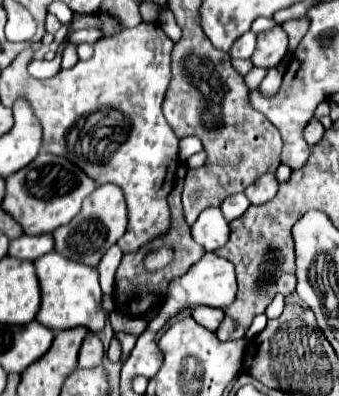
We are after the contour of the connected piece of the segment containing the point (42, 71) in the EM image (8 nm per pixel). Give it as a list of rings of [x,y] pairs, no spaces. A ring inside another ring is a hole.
[[[60,44],[54,60],[32,60],[28,64],[28,74],[36,80],[46,80],[56,76],[61,70],[61,57],[64,52],[64,44]]]

